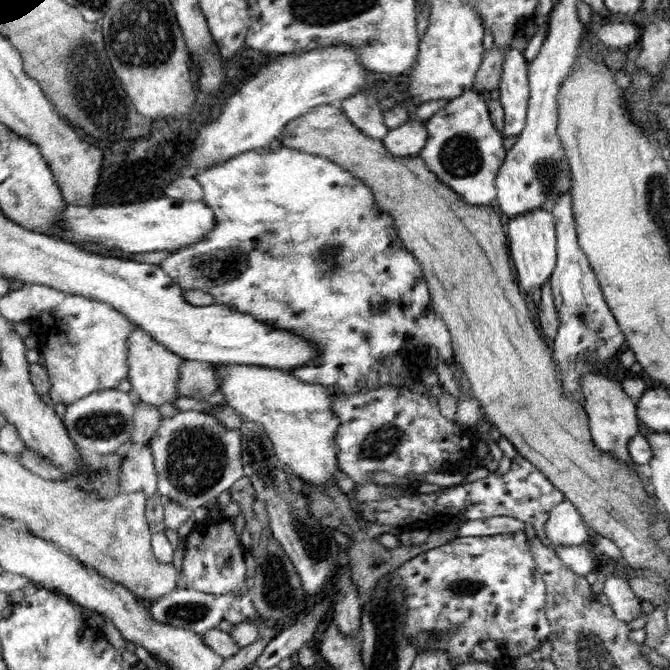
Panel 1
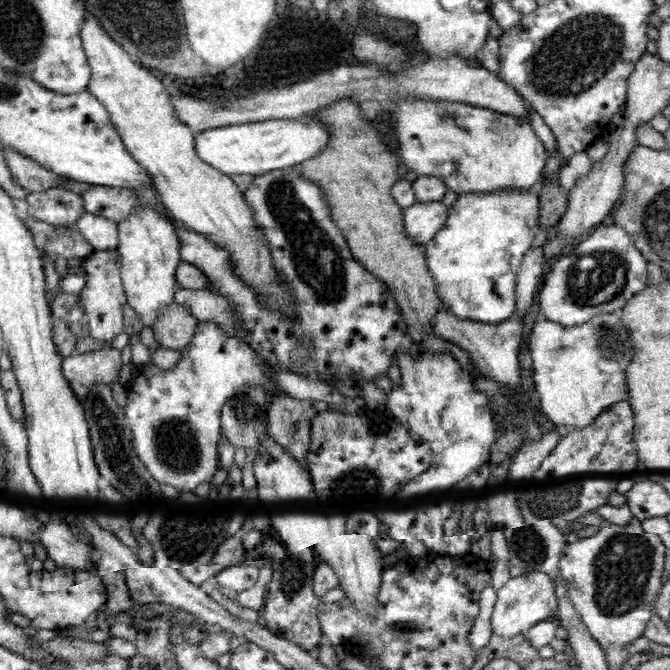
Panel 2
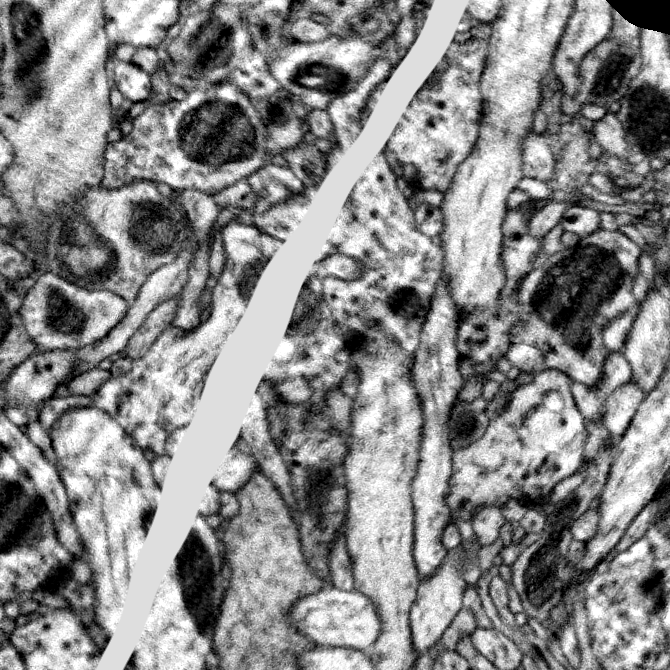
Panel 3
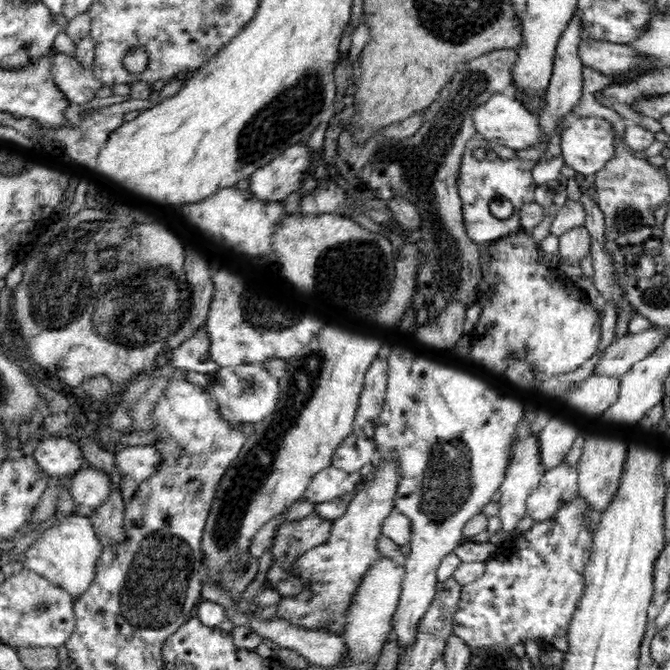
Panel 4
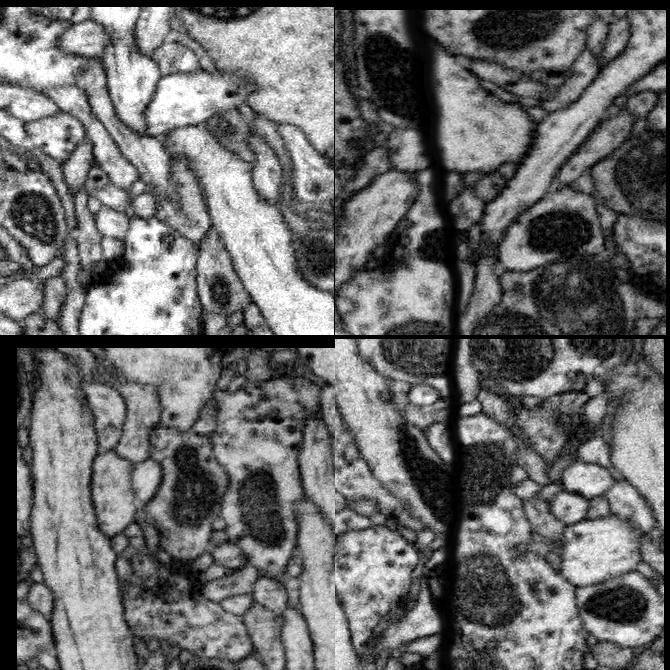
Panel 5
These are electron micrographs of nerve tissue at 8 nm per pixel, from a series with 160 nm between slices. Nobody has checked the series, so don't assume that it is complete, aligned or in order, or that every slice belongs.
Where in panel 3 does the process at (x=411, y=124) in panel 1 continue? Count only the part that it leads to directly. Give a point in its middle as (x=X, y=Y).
(x=226, y=469)

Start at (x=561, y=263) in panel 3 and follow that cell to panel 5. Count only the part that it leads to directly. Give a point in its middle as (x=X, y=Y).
(x=188, y=501)

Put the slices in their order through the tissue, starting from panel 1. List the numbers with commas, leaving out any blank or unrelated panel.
1, 2, 3, 5, 4

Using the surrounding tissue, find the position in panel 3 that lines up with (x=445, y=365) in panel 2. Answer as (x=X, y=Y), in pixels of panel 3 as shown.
(x=228, y=323)

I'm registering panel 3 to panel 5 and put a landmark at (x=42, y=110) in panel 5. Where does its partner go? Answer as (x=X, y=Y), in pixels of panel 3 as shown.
(x=488, y=668)

